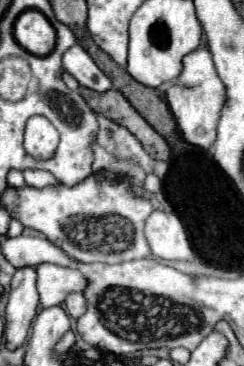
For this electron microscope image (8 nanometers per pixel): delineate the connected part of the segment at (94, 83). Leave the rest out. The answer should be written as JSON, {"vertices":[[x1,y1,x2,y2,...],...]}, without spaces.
{"vertices":[[74,44,70,50,64,52,62,70,74,76,78,84,84,88,90,88,96,92,106,92,112,88,110,78,94,64,94,60,88,56,88,52,80,44]]}

